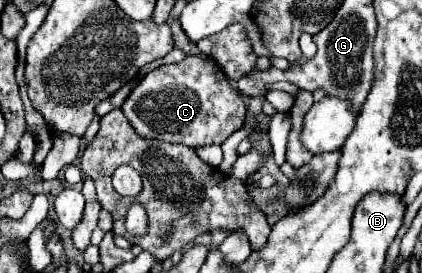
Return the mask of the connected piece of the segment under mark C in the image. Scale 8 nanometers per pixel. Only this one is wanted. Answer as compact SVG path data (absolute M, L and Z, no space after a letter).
M186 55L180 63L150 71L128 95L122 111L142 137L182 143L192 149L222 145L246 117L242 95L228 83L222 69L202 55Z

